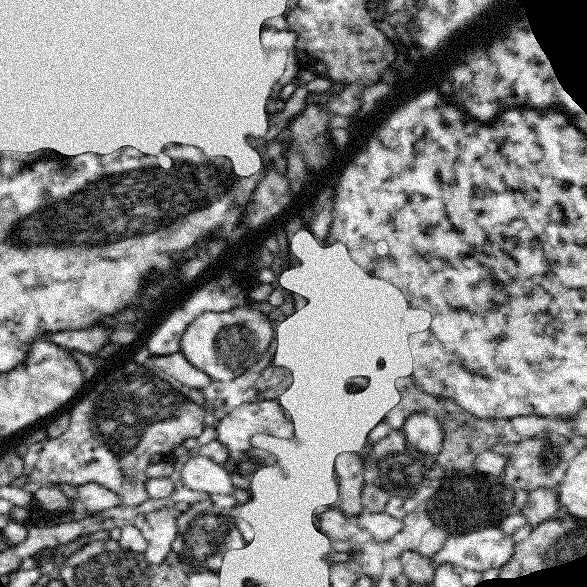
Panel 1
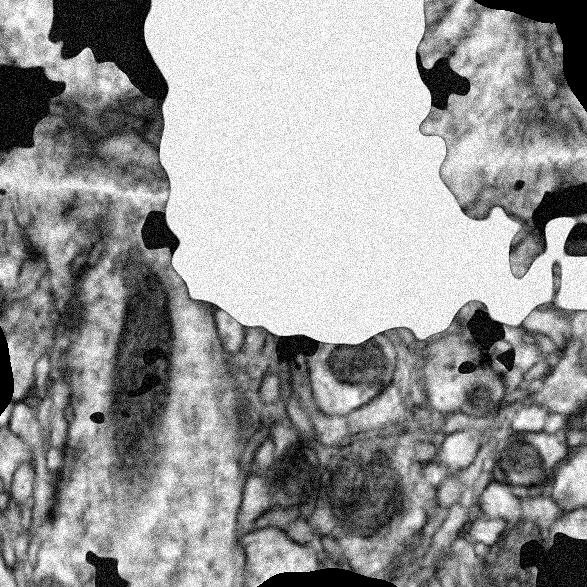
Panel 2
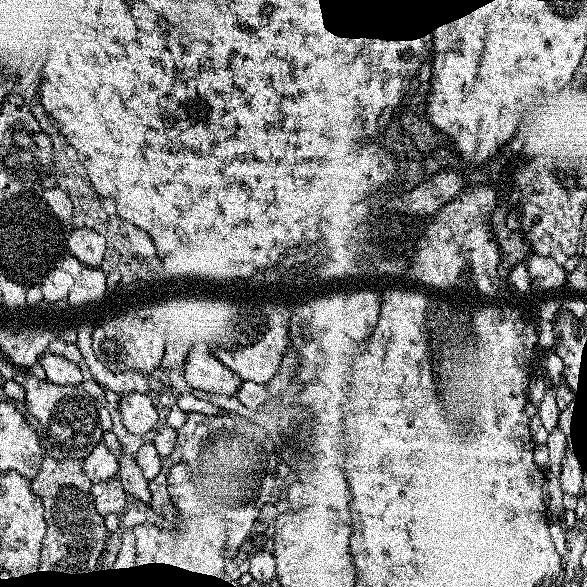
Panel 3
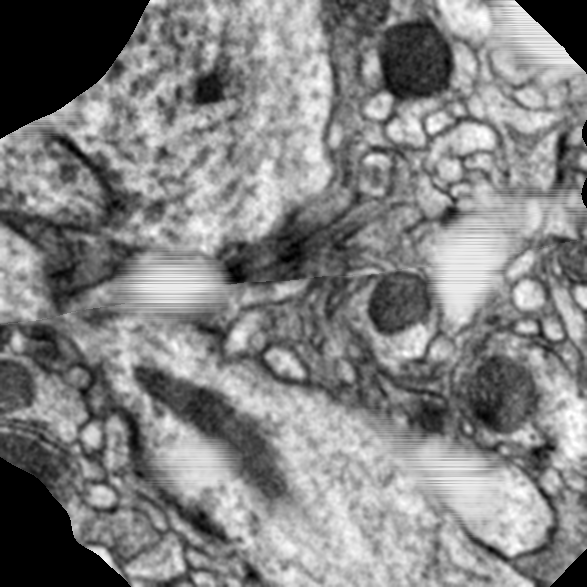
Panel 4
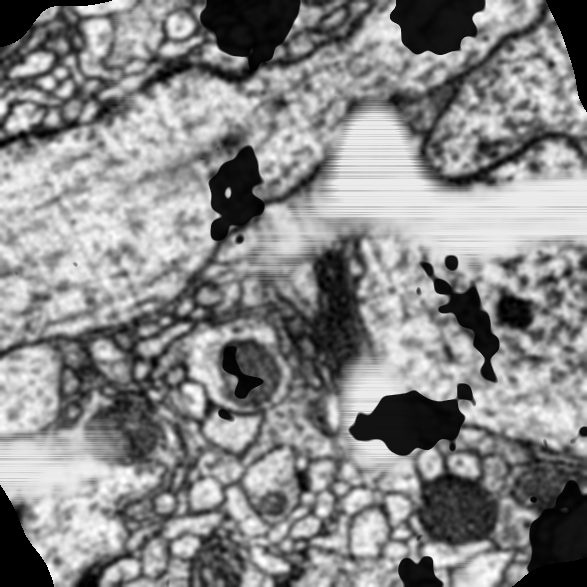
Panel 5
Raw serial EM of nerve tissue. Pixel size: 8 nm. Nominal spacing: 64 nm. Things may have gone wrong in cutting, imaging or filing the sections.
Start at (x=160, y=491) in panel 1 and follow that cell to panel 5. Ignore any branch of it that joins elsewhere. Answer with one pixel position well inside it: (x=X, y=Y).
(x=164, y=505)

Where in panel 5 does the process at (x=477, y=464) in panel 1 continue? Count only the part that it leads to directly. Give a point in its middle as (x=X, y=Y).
(x=460, y=465)

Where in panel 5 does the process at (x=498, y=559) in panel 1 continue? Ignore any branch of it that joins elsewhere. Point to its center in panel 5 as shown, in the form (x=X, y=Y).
(x=479, y=579)

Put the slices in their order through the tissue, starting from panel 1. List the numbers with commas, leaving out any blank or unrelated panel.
1, 2, 3, 4, 5

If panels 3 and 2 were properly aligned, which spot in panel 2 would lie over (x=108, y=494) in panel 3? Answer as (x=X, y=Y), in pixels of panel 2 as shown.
(x=486, y=526)

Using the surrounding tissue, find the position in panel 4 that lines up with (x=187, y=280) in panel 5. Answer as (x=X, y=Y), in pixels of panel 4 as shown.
(x=336, y=395)

